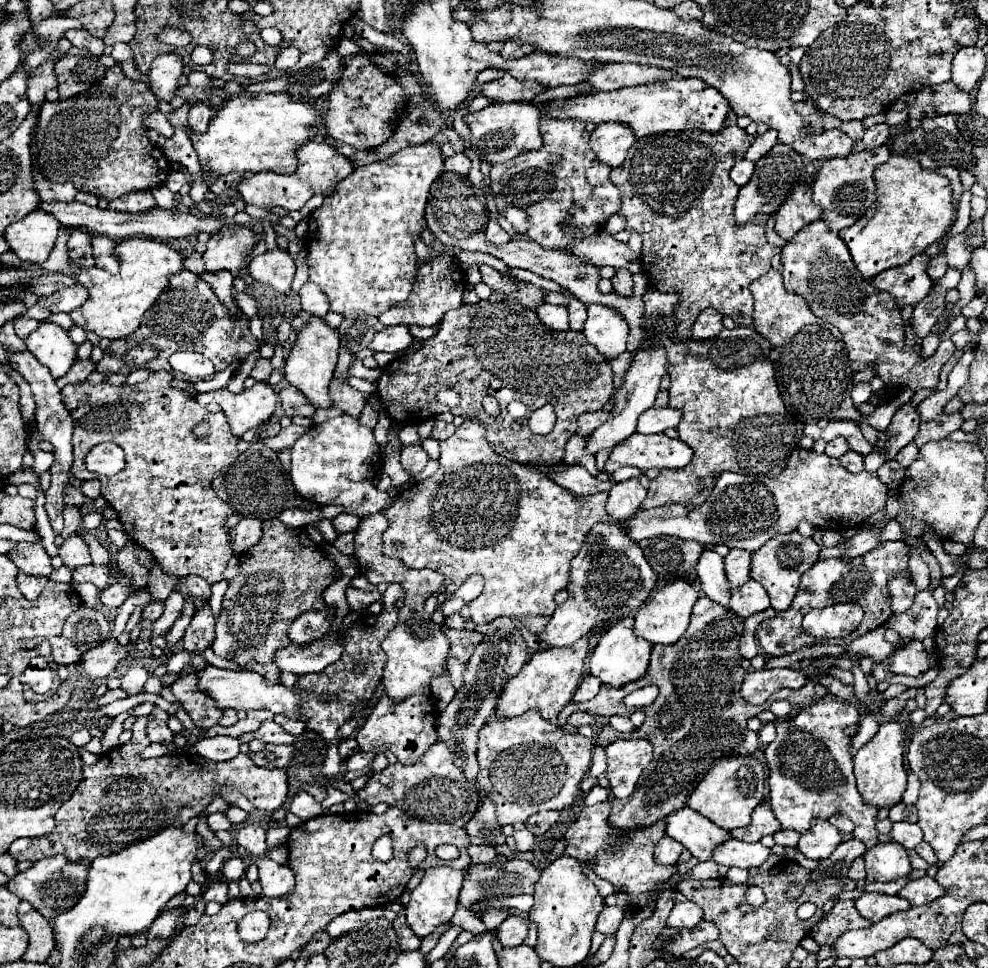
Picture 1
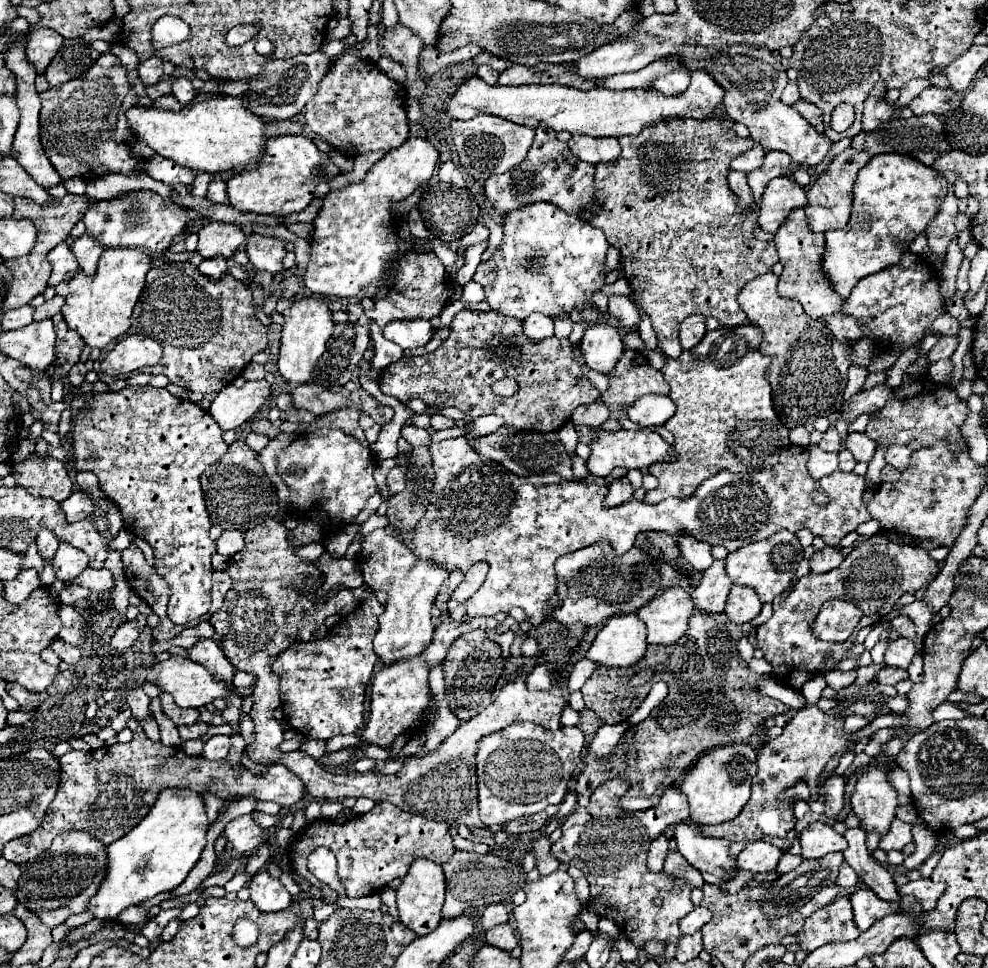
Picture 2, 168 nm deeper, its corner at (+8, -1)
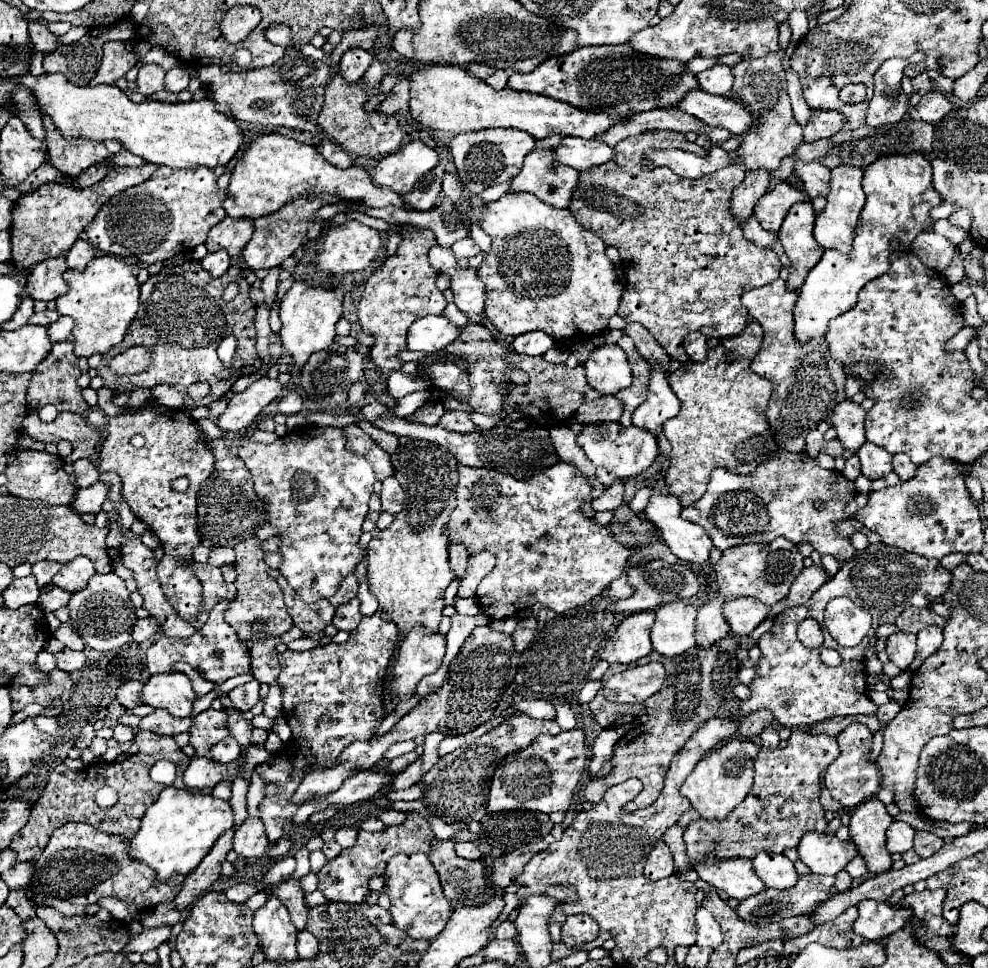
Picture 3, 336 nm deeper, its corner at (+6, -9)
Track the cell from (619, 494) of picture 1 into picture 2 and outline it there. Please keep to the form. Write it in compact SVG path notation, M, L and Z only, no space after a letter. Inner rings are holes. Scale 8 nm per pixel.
M622 476L622 478L616 478L612 480L612 484L608 486L608 496L604 498L604 506L606 508L614 508L614 506L620 506L624 502L630 502L634 498L634 488L630 486L628 478Z

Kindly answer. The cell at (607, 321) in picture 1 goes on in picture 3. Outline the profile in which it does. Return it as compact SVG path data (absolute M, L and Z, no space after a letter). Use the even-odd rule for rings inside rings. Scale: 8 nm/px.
M616 344L596 348L584 368L588 384L600 394L616 394L632 384L632 370L626 354Z

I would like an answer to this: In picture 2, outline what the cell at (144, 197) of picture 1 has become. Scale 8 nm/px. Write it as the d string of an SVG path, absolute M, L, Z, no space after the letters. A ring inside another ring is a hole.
M140 190L140 192L130 192L124 198L92 202L82 220L88 232L94 236L94 240L106 248L146 248L150 252L158 252L158 250L166 250L172 238L184 230L188 220L194 218L198 218L200 222L208 222L196 212L184 210L178 204L164 206L162 196L158 196L156 192Z

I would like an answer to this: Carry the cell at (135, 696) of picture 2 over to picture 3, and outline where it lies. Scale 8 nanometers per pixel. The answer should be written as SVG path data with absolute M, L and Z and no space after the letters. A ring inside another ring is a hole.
M130 680L130 682L124 682L118 690L116 690L116 698L118 702L124 706L124 708L136 708L140 706L140 688L142 688L142 682L140 680Z

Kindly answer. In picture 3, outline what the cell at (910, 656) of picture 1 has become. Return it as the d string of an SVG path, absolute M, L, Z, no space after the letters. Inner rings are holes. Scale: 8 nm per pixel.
M896 632L896 634L888 636L886 654L890 656L890 660L896 666L906 670L910 666L910 662L914 660L914 654L916 654L916 634Z

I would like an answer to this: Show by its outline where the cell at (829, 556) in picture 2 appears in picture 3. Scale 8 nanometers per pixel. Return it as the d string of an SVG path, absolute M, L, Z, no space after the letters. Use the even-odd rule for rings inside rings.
M810 566L810 568L804 568L792 582L788 594L786 594L786 602L790 608L794 606L800 606L804 604L810 594L814 594L822 584L826 582L826 570L822 570L820 566Z

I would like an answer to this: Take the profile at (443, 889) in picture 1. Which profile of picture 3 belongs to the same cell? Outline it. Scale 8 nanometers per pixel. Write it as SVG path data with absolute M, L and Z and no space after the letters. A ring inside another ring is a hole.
M396 854L388 858L388 866L384 872L384 892L390 898L390 918L392 924L406 932L410 938L436 938L448 918L450 918L450 902L444 898L436 868L432 866L426 854Z

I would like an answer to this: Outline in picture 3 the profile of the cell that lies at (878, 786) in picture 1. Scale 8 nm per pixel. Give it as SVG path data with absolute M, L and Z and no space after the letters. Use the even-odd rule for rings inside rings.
M876 798L862 802L850 820L850 840L858 846L870 874L880 874L892 868L892 856L886 850L886 830L892 816Z

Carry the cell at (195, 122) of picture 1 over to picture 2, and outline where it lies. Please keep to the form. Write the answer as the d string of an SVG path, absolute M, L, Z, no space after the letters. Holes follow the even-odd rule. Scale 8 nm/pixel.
M178 78L172 86L172 92L178 98L178 102L184 102L184 106L188 106L192 102L192 98L196 96L196 90L194 90L192 82L186 80L186 78Z

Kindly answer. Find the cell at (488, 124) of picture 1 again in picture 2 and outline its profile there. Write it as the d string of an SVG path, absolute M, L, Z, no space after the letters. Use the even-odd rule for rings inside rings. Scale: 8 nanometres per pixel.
M478 114L472 120L452 120L450 128L460 168L478 180L486 180L492 174L502 174L520 164L526 158L526 152L534 138L534 128L518 126L510 120L502 120L490 114Z

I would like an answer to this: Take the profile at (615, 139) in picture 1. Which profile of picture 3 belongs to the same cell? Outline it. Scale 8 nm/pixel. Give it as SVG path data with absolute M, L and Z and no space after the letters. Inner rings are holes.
M562 138L562 142L554 148L554 158L560 164L572 166L576 170L586 170L592 166L600 166L612 160L614 150L600 140L584 140L584 138Z

